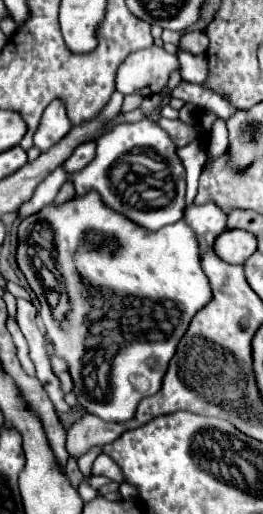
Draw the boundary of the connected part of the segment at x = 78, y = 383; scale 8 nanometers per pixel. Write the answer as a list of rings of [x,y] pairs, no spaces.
[[[91,192],[87,196],[83,196],[81,200],[71,200],[65,202],[57,208],[53,206],[45,206],[41,212],[27,216],[21,226],[19,226],[19,248],[17,248],[17,264],[21,268],[21,272],[25,274],[27,282],[31,284],[31,288],[35,290],[39,302],[41,302],[41,320],[45,324],[45,330],[49,334],[49,338],[53,340],[55,346],[55,354],[65,358],[69,362],[69,372],[71,378],[75,382],[75,396],[79,400],[79,406],[83,406],[85,412],[97,414],[99,418],[107,420],[107,422],[127,422],[135,416],[135,408],[137,402],[145,396],[151,396],[157,392],[157,388],[161,386],[161,380],[167,372],[167,364],[173,358],[179,340],[183,338],[183,334],[189,328],[191,318],[211,302],[211,286],[209,280],[201,268],[201,258],[199,258],[199,244],[195,238],[195,232],[185,224],[185,220],[181,218],[179,222],[161,228],[157,232],[151,232],[131,220],[127,220],[125,216],[119,216],[117,212],[107,210],[107,206],[99,200],[97,192]]]

